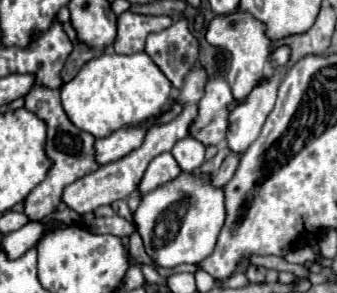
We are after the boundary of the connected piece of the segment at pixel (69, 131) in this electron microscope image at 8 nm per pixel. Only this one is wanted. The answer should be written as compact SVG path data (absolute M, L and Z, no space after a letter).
M33 86L29 94L25 96L25 108L33 112L37 118L41 118L47 124L47 142L45 142L45 154L53 162L45 180L25 198L25 216L29 220L43 220L47 216L53 216L61 204L61 194L65 186L73 184L75 180L83 178L85 174L91 174L99 168L99 162L95 158L95 138L77 126L71 124L67 118L61 100L59 100L59 90L51 90L45 86Z

